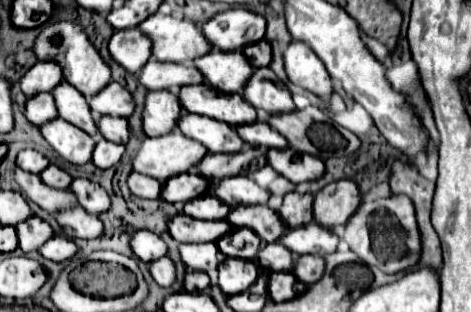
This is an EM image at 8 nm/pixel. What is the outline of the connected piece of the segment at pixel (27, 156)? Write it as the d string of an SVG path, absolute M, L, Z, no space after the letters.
M22 150L20 154L18 154L18 158L16 158L16 164L20 166L20 168L24 168L24 170L28 170L28 172L42 172L50 162L48 162L48 158L44 158L40 152L36 152L36 150Z

